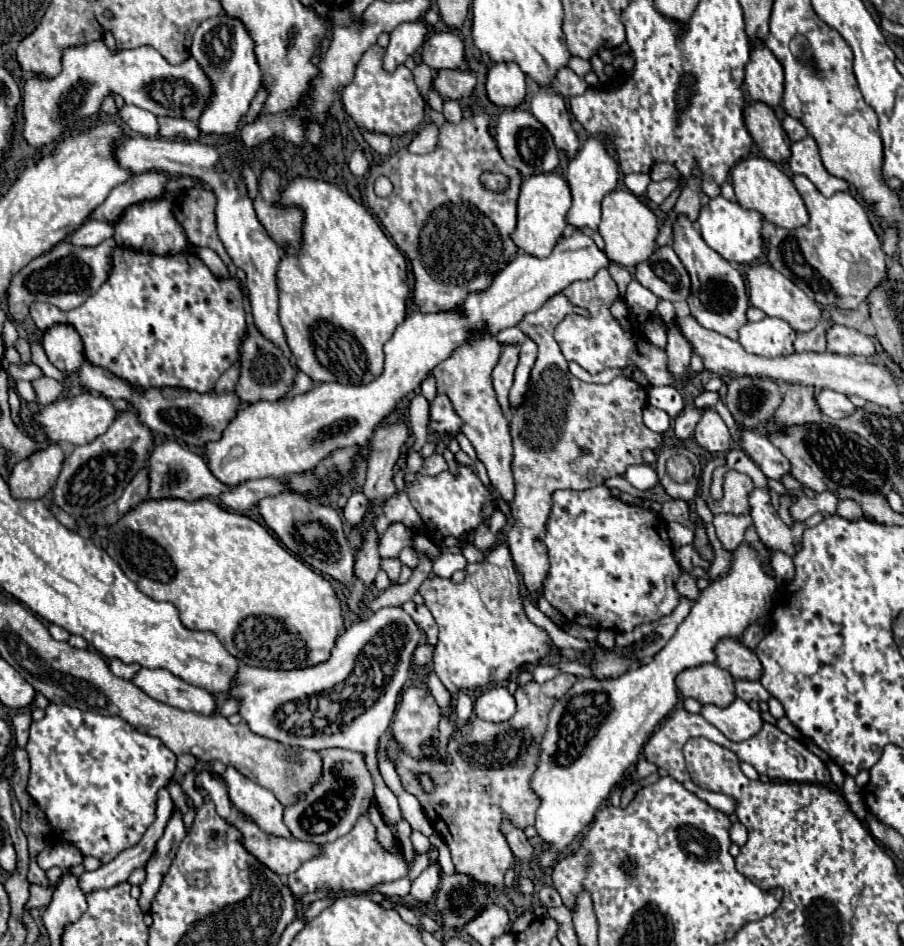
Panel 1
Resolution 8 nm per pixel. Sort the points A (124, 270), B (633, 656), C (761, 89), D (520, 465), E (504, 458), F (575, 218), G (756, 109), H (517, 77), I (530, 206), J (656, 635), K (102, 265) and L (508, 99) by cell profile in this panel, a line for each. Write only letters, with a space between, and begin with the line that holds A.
A
B J
C
D
E
F
G
H L
I
K

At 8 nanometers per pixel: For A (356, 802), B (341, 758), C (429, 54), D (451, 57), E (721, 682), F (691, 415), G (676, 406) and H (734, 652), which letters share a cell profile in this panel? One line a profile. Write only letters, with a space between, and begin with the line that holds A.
A B
C D
E
F
G
H

